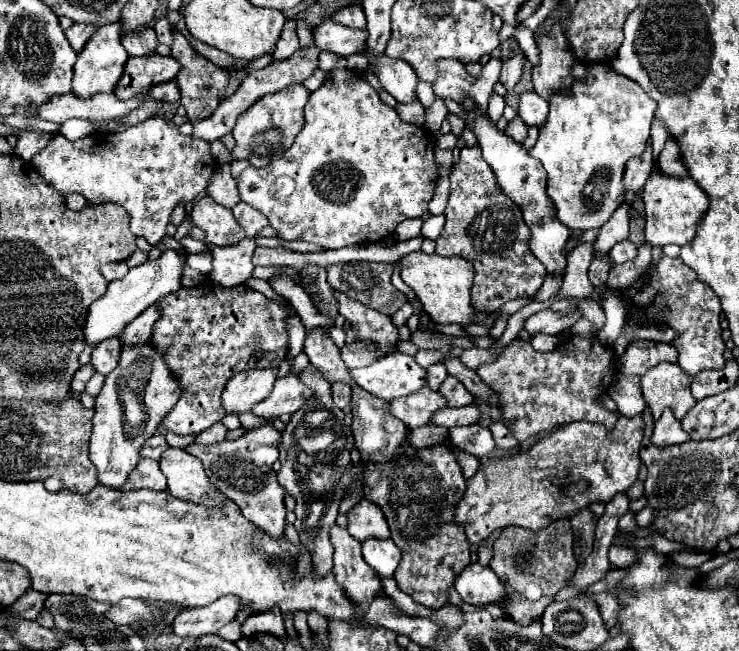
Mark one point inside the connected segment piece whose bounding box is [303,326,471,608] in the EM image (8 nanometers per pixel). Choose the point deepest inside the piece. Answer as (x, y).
(417, 491)

